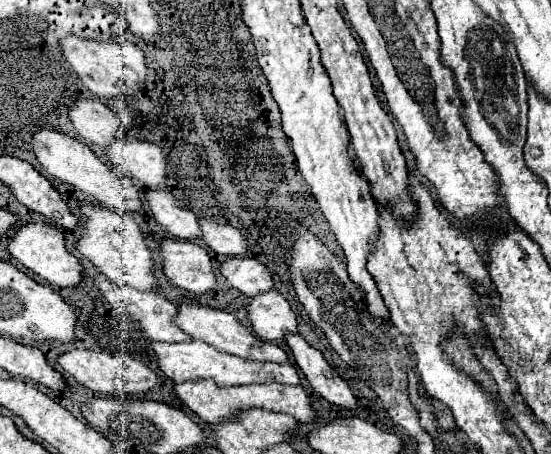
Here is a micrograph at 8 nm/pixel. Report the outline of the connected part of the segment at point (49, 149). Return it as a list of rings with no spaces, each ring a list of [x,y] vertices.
[[[42,129],[38,133],[34,133],[32,137],[32,149],[42,165],[42,169],[46,169],[52,177],[66,181],[70,185],[74,185],[78,191],[82,191],[86,195],[86,199],[90,199],[96,205],[106,205],[106,207],[114,207],[114,209],[124,209],[124,211],[138,211],[140,209],[140,201],[138,201],[138,187],[132,181],[120,179],[116,177],[92,151],[88,145],[84,145],[82,141],[64,135],[60,131],[54,129]]]

